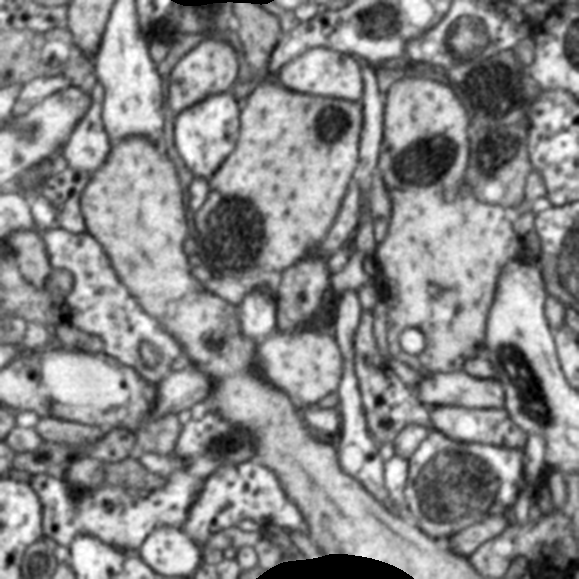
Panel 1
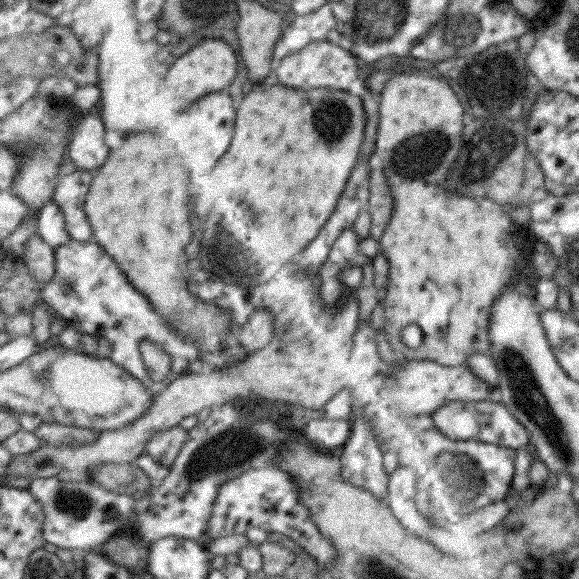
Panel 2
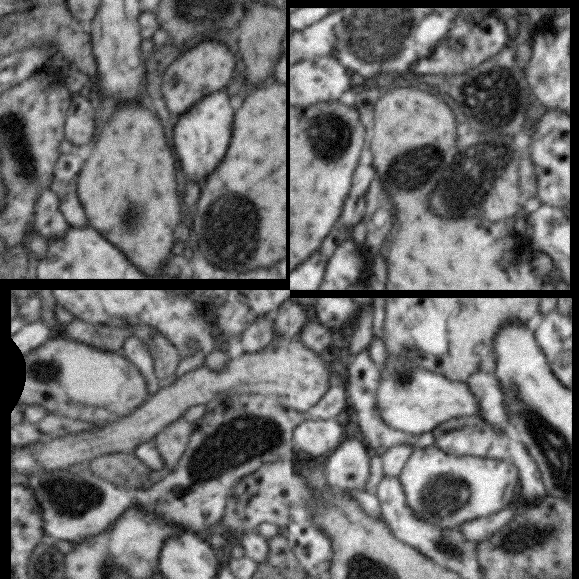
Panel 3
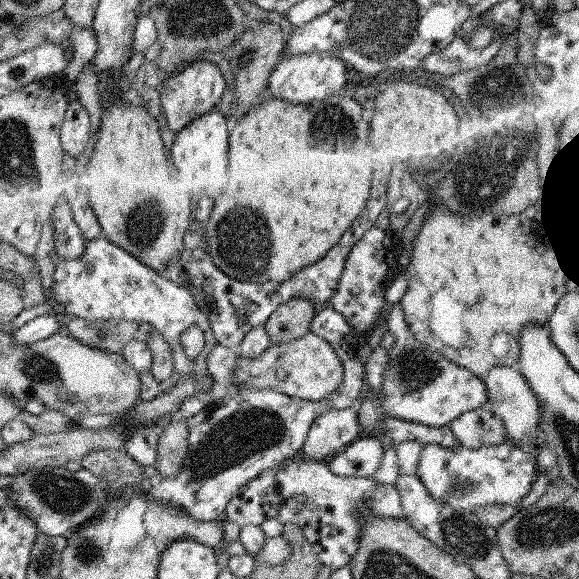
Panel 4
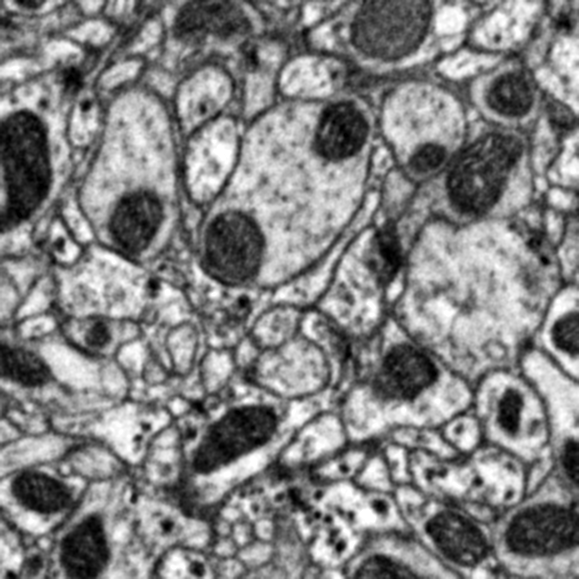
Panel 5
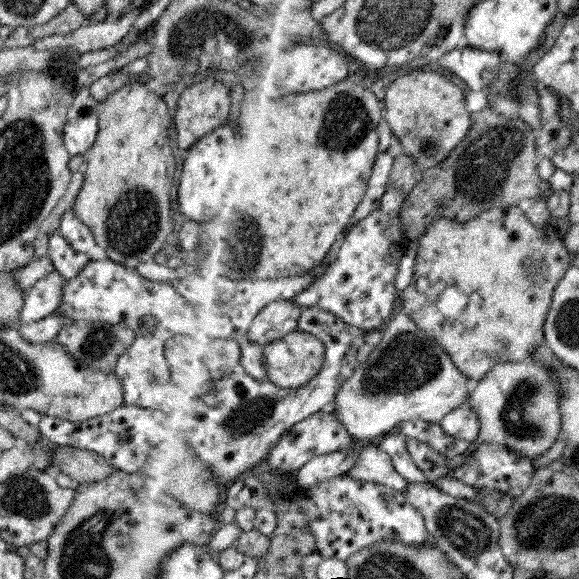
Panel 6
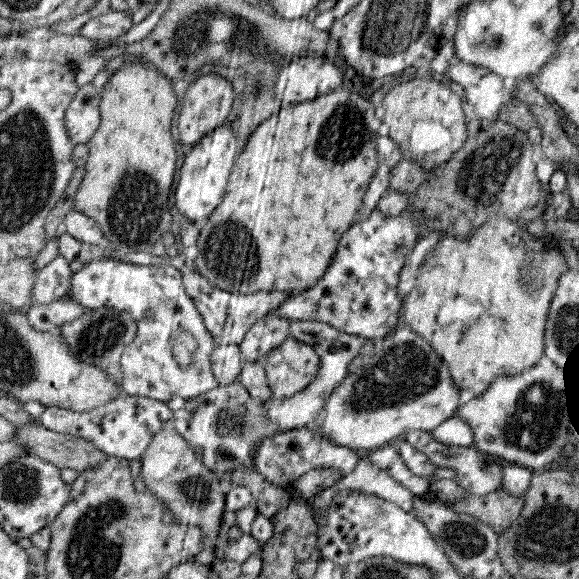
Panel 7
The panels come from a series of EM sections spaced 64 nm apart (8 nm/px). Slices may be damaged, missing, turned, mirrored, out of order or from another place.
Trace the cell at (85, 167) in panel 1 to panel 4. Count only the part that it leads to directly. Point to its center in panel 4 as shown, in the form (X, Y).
(76, 129)

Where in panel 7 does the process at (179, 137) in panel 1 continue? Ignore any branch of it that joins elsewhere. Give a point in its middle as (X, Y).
(202, 187)

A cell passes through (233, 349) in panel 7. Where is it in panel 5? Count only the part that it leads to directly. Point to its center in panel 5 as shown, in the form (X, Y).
(219, 366)

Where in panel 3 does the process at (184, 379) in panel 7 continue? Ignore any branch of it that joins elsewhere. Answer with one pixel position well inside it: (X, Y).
(84, 273)

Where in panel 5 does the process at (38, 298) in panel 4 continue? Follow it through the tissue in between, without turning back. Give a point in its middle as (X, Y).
(25, 271)

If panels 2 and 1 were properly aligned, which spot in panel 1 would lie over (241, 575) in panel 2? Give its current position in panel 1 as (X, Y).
(237, 569)

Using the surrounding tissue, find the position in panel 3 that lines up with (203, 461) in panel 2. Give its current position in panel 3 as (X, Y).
(209, 455)

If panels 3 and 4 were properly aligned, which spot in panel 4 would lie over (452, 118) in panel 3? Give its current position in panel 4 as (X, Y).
(452, 113)

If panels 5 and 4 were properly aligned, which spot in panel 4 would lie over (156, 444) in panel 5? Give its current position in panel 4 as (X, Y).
(165, 442)

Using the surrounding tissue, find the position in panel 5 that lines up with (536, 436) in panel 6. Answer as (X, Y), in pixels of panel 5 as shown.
(533, 445)

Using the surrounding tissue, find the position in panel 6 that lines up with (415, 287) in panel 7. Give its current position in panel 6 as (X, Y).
(418, 278)

